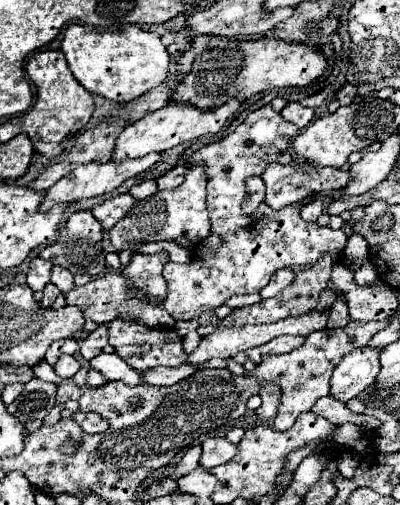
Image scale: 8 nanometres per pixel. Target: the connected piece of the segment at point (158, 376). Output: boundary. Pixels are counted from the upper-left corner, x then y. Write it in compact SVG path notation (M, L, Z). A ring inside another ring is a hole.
M185 363L185 365L177 367L177 369L159 367L159 369L143 373L143 381L149 383L149 385L175 385L175 383L187 379L189 375L193 375L197 369L199 367L189 367L189 363Z

